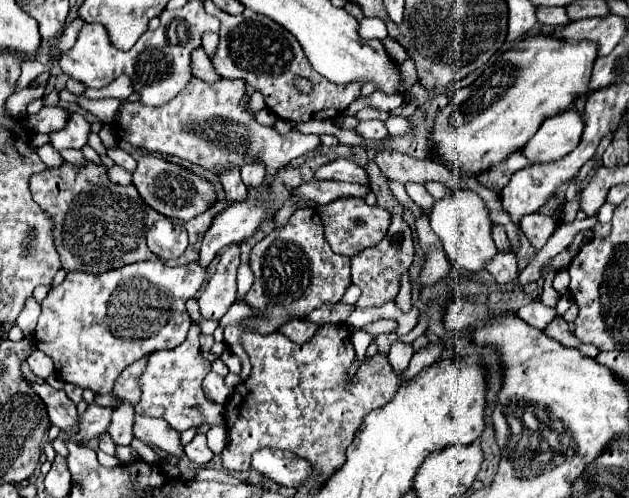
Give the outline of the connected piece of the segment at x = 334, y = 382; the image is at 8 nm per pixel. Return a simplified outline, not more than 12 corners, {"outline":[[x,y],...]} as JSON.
{"outline":[[351,332],[240,341],[253,372],[225,404],[223,466],[267,446],[327,480],[401,376]]}

